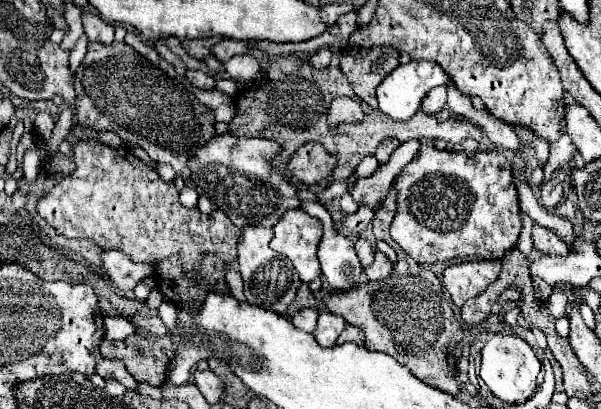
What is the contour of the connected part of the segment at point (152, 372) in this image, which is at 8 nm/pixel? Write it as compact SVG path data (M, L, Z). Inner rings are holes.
M104 341L104 345L100 345L100 353L104 357L124 359L126 369L140 383L148 383L152 387L162 387L166 381L168 363L164 357L156 357L152 353L142 353L140 349L136 349L134 345L128 345L128 343L112 343L112 341Z

